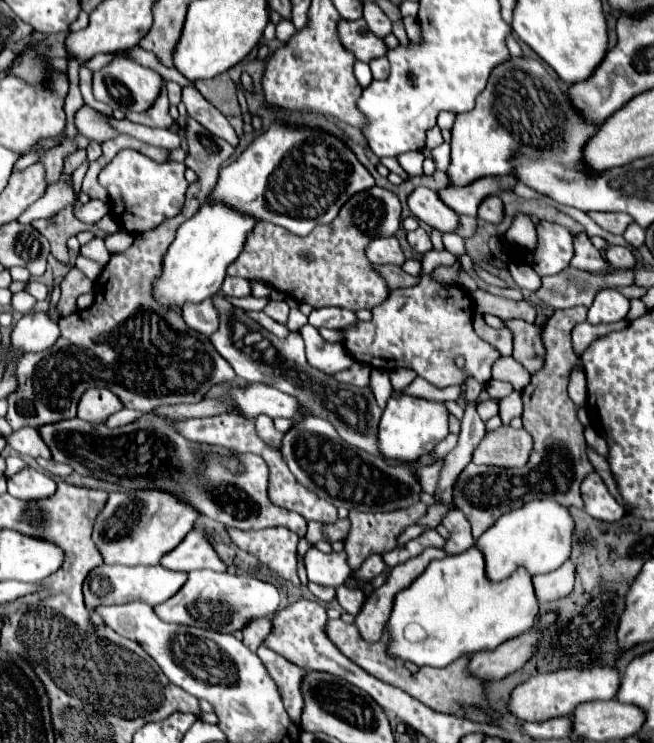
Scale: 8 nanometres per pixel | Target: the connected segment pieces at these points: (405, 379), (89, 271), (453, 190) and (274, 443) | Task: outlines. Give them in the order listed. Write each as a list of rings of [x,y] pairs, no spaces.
[[[396,369],[390,373],[390,381],[392,381],[392,387],[396,391],[396,395],[402,395],[402,389],[414,381],[414,371],[408,371],[408,369]]]
[[[82,255],[76,259],[76,267],[78,267],[90,281],[96,281],[96,277],[100,275],[100,269],[102,269],[98,263],[94,263],[94,261],[90,261],[90,259],[82,257]]]
[[[482,177],[466,187],[446,187],[438,191],[438,197],[456,213],[456,215],[470,215],[476,217],[476,209],[486,195],[492,195],[500,189],[510,191],[516,179],[508,177]]]
[[[259,415],[254,420],[254,425],[256,425],[258,437],[260,437],[264,443],[268,443],[272,449],[278,449],[278,451],[280,451],[284,433],[280,433],[280,431],[274,427],[274,421],[266,415]]]

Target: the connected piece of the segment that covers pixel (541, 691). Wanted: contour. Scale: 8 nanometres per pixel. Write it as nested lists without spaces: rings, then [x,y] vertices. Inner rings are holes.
[[[588,667],[588,669],[566,669],[554,673],[542,673],[530,677],[526,683],[518,685],[510,697],[510,711],[522,721],[546,721],[552,717],[572,715],[580,703],[592,699],[614,699],[618,693],[620,671],[616,667]]]

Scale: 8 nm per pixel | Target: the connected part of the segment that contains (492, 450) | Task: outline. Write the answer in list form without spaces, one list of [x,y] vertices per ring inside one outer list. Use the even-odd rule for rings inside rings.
[[[486,431],[482,443],[474,449],[472,461],[476,465],[524,467],[524,463],[528,463],[530,451],[530,435],[494,435],[494,431]]]

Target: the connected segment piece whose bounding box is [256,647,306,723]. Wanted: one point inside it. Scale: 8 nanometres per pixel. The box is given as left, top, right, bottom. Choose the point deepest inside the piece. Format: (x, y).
(288, 677)

